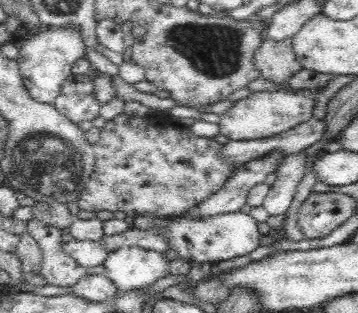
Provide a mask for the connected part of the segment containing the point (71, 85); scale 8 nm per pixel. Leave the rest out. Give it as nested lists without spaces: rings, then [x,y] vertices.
[[[73,74],[64,82],[61,94],[56,97],[56,110],[74,124],[96,120],[100,116],[100,106],[93,100],[93,90],[92,81],[86,74]]]

